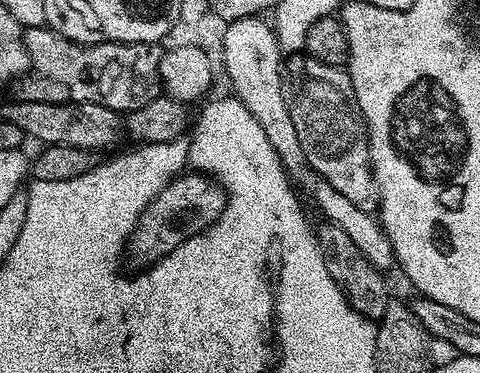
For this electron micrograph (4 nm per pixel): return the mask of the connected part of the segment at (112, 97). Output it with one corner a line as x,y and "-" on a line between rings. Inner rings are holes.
43,26
29,27
24,34
24,45
32,71
18,84
19,95
25,100
54,104
67,101
100,103
114,112
127,114
161,95
160,60
164,57
165,49
159,43
80,44

